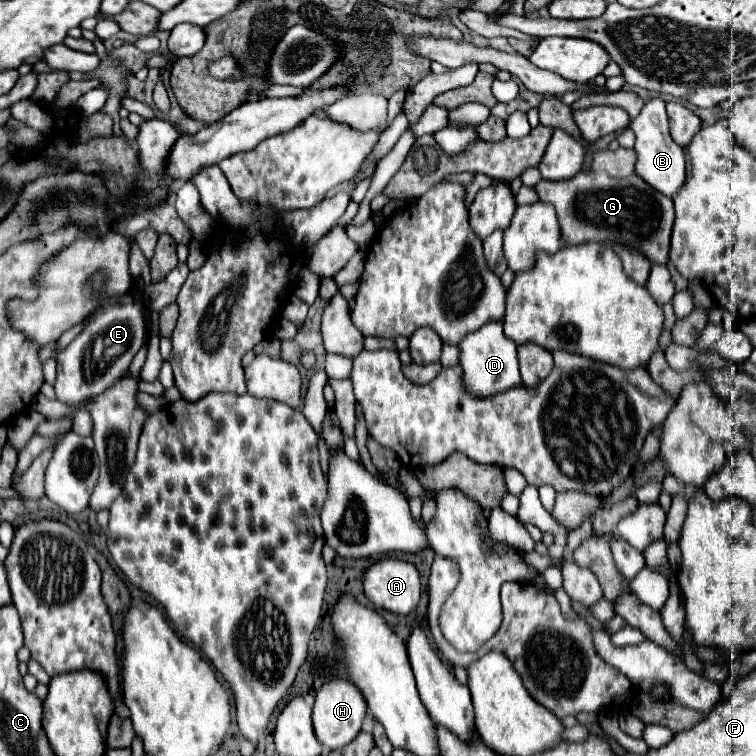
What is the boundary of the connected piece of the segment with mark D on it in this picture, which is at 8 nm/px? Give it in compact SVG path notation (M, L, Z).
M491 320L489 324L483 324L477 332L465 336L465 340L461 340L459 348L461 348L459 364L463 368L463 382L471 394L483 398L483 396L491 396L497 392L505 392L505 390L521 384L519 362L517 362L517 344L513 344L503 334L501 320Z

